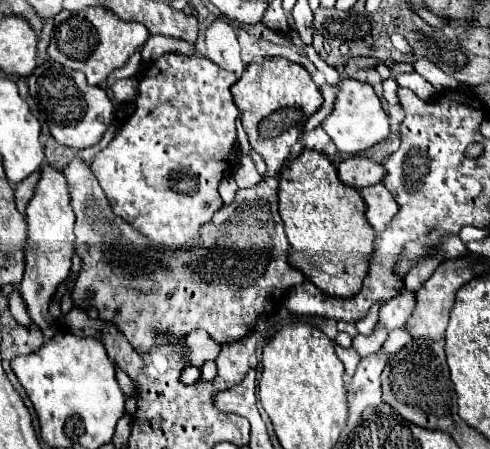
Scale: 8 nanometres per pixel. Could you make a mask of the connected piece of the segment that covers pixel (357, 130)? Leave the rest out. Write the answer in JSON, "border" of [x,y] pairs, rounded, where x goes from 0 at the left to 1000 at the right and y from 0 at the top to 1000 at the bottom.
{"border":[[[596,73],[596,91],[600,91],[600,100],[624,109],[637,140],[665,167],[665,185],[690,194],[682,238],[678,238],[673,256],[657,269],[657,287],[673,301],[673,310],[682,314],[690,336],[694,341],[735,341],[735,336],[784,314],[792,305],[792,296],[796,296],[796,278],[792,278],[792,261],[788,261],[788,252],[780,243],[780,229],[767,216],[759,189],[755,185],[735,185],[727,176],[714,176],[714,171],[698,171],[686,154],[669,149],[665,136],[657,127],[649,127],[649,118],[637,105],[616,100],[608,73]]]}

